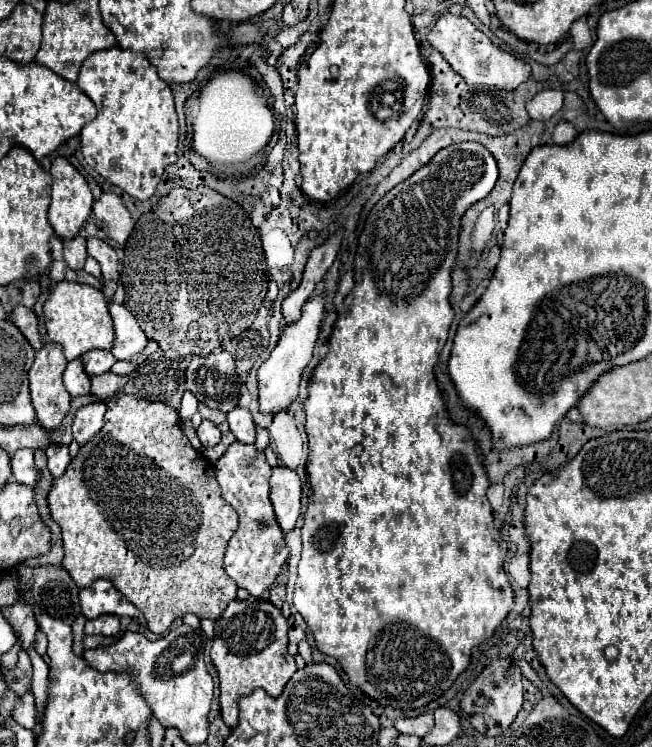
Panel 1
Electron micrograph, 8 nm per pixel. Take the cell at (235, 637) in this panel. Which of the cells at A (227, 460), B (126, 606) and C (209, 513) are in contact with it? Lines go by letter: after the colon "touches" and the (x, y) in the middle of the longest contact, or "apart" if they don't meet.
A: touches (256, 597)
B: apart
C: touches (225, 608)

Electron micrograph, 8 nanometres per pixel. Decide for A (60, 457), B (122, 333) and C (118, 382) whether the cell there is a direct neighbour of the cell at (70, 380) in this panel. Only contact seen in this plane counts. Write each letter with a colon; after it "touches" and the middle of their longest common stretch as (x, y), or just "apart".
A: apart
B: apart
C: touches (90, 384)

